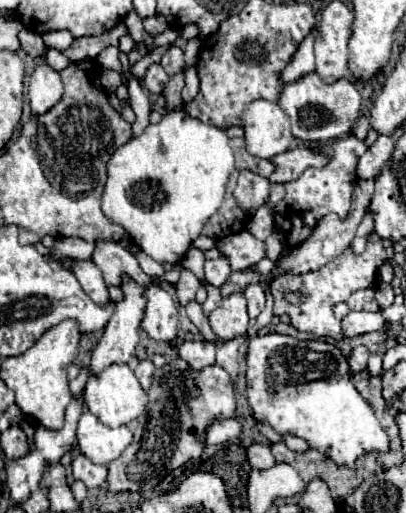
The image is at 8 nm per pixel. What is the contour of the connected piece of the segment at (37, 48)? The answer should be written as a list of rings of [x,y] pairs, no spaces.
[[[19,30],[19,42],[21,42],[21,48],[25,48],[25,52],[31,56],[31,58],[41,58],[47,54],[47,46],[45,42],[41,40],[39,34],[31,32],[31,30]]]

